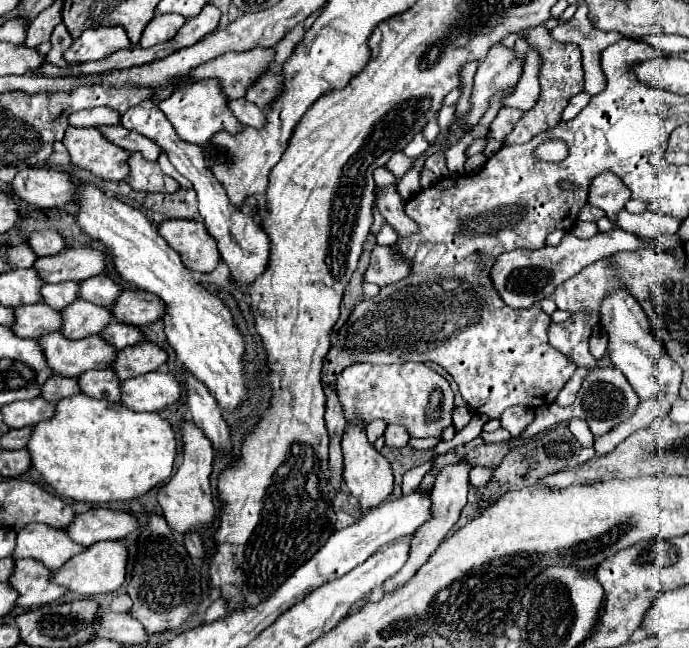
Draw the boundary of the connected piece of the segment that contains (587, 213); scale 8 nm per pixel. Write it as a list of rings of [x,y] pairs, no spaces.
[[[585,204],[581,210],[579,210],[579,220],[583,220],[583,222],[595,222],[595,220],[599,220],[599,218],[603,218],[605,214],[599,210],[599,208],[595,208],[595,206],[589,206],[589,204]]]

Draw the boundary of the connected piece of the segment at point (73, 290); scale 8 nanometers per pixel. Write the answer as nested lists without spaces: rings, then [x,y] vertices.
[[[62,282],[56,284],[45,284],[41,288],[43,302],[49,304],[51,308],[67,308],[73,300],[77,300],[79,292],[79,282]]]

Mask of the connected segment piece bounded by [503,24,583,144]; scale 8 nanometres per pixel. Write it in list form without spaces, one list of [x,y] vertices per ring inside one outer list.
[[[545,26],[531,28],[525,38],[541,56],[541,68],[539,68],[539,80],[541,80],[541,96],[529,112],[523,114],[523,118],[515,124],[515,128],[509,132],[509,136],[503,140],[503,144],[523,144],[531,140],[533,136],[545,132],[547,128],[553,128],[561,120],[561,110],[567,106],[567,102],[583,90],[583,68],[581,68],[581,50],[577,44],[561,44],[555,42],[553,36],[549,36],[549,30]]]

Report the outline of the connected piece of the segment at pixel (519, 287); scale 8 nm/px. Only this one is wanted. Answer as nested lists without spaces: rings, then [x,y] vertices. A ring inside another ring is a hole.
[[[621,228],[603,232],[603,234],[599,232],[597,236],[593,236],[589,240],[581,240],[573,234],[565,234],[561,244],[555,248],[545,246],[541,250],[513,250],[513,252],[505,252],[505,254],[497,256],[497,260],[491,268],[491,280],[497,288],[497,294],[505,300],[505,304],[509,304],[513,308],[529,308],[535,302],[541,302],[543,298],[551,296],[559,284],[563,284],[565,280],[569,280],[571,276],[581,272],[585,266],[589,266],[601,258],[613,256],[621,250],[641,250],[641,248],[647,248],[647,242]]]

